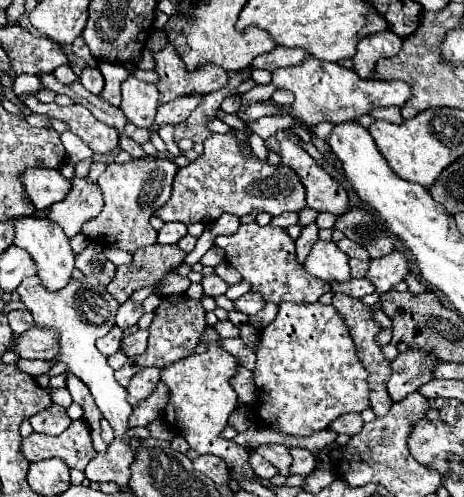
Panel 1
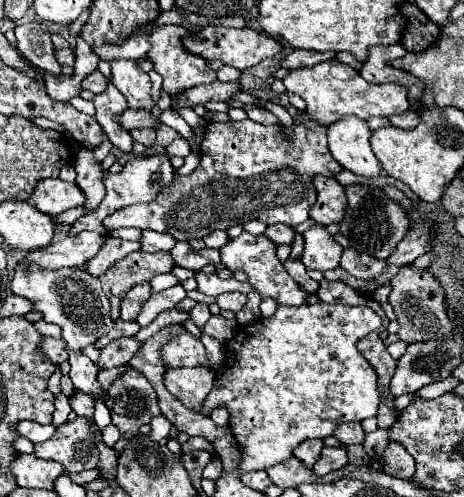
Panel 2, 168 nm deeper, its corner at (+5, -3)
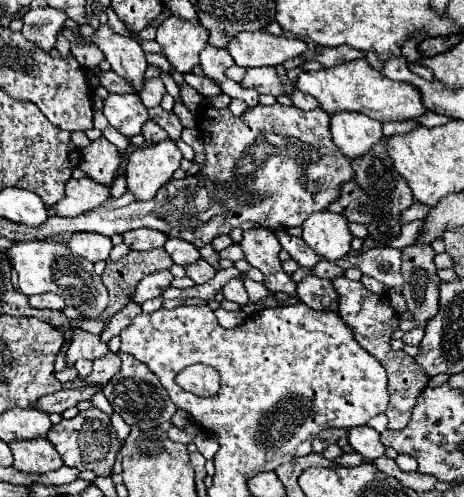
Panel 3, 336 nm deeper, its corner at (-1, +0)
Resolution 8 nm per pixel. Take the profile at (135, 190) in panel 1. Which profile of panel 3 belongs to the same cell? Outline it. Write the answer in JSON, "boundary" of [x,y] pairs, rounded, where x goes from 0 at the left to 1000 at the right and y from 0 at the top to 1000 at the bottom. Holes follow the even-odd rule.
{"boundary":[[[373,280],[287,304],[269,340],[274,384],[282,384],[295,404],[330,400],[338,380],[369,364],[390,320],[394,312]]]}

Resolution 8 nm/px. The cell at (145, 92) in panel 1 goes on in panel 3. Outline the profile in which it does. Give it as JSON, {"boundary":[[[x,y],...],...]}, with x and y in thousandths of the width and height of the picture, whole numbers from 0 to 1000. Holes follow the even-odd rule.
{"boundary":[[[218,50],[209,58],[200,82],[222,103],[239,139],[256,155],[265,155],[291,179],[291,187],[304,187],[313,171],[313,139],[321,131],[313,123],[313,103],[304,99],[304,91],[282,74],[244,66],[231,50]]]}

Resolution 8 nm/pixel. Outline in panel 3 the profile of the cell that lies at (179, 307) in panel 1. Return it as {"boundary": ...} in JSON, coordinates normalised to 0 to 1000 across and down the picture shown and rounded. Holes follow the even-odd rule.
{"boundary":[[[183,775],[175,783],[157,779],[157,783],[131,783],[127,791],[101,795],[84,803],[84,815],[75,815],[84,827],[97,831],[136,831],[149,819],[162,819],[170,807],[196,803],[205,791],[213,791],[218,783],[209,775]]]}

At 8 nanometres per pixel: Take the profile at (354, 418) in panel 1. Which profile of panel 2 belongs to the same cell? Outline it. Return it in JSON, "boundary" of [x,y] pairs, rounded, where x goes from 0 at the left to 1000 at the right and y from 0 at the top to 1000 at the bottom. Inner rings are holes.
{"boundary":[[[731,853],[726,869],[718,877],[726,885],[735,885],[735,893],[744,893],[744,897],[778,893],[787,885],[787,869],[782,869],[778,853]]]}

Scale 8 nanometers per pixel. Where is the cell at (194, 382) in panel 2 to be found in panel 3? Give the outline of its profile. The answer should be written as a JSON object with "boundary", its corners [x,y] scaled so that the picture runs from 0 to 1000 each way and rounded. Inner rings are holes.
{"boundary":[[[412,734],[377,759],[377,771],[416,795],[455,799],[472,787],[472,751],[446,734]]]}

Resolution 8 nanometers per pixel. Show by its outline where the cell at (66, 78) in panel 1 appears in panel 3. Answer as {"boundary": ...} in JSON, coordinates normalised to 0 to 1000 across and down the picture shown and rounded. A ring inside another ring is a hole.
{"boundary":[[[84,14],[58,22],[45,38],[50,38],[50,58],[45,58],[50,74],[58,74],[58,82],[80,91],[84,99],[114,103],[123,70],[136,58],[144,30],[110,14]]]}

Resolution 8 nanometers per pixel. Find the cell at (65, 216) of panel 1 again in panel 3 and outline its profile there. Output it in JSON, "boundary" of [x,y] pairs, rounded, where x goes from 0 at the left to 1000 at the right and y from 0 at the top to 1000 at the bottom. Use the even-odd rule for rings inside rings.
{"boundary":[[[222,272],[196,284],[192,296],[175,300],[170,336],[183,344],[192,360],[205,360],[226,376],[239,376],[248,360],[248,344],[256,344],[256,328],[261,328],[261,308]]]}

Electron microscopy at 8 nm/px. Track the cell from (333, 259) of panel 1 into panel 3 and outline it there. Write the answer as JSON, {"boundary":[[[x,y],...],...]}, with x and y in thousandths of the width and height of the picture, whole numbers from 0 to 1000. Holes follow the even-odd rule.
{"boundary":[[[700,421],[653,449],[653,481],[688,517],[722,529],[756,505],[761,473],[739,433]]]}

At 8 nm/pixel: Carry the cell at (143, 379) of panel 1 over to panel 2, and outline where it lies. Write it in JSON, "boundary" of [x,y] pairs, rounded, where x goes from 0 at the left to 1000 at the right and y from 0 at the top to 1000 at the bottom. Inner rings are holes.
{"boundary":[[[274,740],[235,777],[226,817],[239,825],[244,853],[265,881],[291,881],[308,853],[321,853],[325,841],[347,833],[330,777],[287,740]]]}

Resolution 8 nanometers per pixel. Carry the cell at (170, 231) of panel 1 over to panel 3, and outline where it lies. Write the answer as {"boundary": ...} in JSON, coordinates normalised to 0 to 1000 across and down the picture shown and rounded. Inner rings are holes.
{"boundary":[[[287,461],[265,469],[265,489],[287,497],[291,505],[317,505],[334,497],[351,497],[364,477],[334,461]]]}

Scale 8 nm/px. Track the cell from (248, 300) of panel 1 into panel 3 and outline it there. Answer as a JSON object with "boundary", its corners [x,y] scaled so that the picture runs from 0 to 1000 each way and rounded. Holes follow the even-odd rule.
{"boundary":[[[498,561],[498,565],[481,577],[481,594],[485,594],[485,602],[515,610],[519,618],[532,614],[532,586],[528,586],[519,561]]]}

